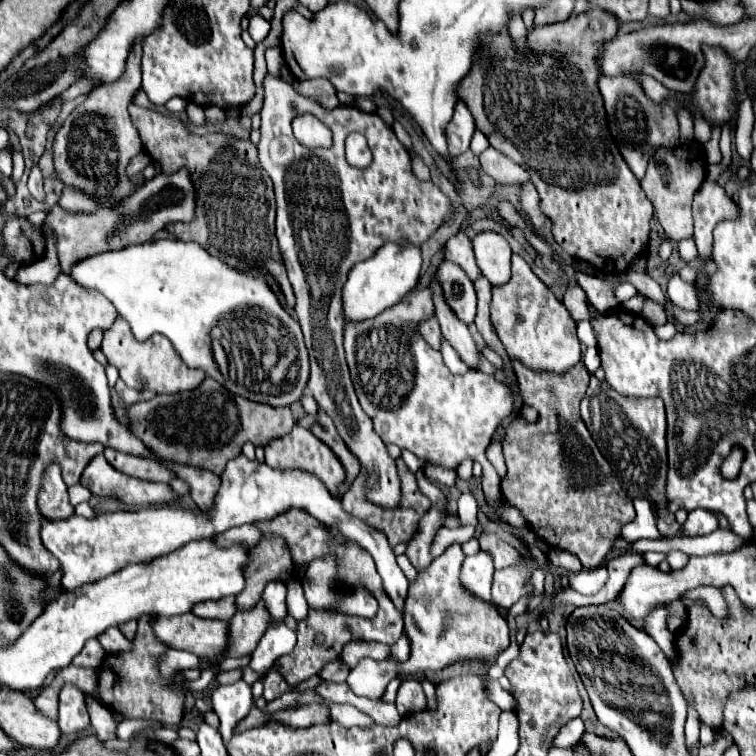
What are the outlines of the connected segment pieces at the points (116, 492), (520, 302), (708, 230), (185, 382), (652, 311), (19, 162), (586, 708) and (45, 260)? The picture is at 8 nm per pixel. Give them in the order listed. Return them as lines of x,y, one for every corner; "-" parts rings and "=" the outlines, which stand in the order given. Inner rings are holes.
97,455
85,467
81,475
81,485
87,487
95,495
115,497
125,505
143,507
155,503
175,503
179,495
171,489
169,483
155,483
145,479
135,479
131,475
123,475
105,459
105,455
=
513,255
513,273
505,285
493,287
491,323
505,345
509,359
521,361
533,371
567,373
581,361
581,345
575,333
575,321
551,289
531,271
521,255
=
703,183
693,199
695,243
701,259
709,259
713,251
713,225
725,219
737,219
739,209
717,183
=
117,319
113,327
103,333
101,351
107,363
115,365
119,369
121,379
133,389
149,389
155,393
179,393
199,387
199,383
205,379
203,371
193,371
179,359
179,355
175,355
175,349
171,347
171,341
165,335
155,333
153,337
141,343
131,335
131,329
127,327
127,323
123,323
123,319
=
647,299
645,307
643,307
643,311
641,311
639,315
643,315
643,319
647,319
647,321
649,321
653,327
663,325
663,323
667,321
665,307
663,307
663,305
659,305
659,303
653,303
651,299
=
20,151
14,152
12,154
13,159
13,171
11,175
11,179
16,184
22,177
25,170
25,162
23,155
-
19,155
21,155
21,159
19,159
=
582,699
583,700
583,710
581,712
580,718
583,720
585,724
585,731
594,733
600,737
604,737
607,739
618,739
620,736
608,729
607,727
600,724
597,720
597,717
594,713
592,705
590,703
590,699
=
55,235
47,237
47,253
29,265
29,269
19,269
15,281
33,281
33,283
41,283
41,285
53,285
57,281
57,277
61,275
61,265
57,259
57,247
55,247

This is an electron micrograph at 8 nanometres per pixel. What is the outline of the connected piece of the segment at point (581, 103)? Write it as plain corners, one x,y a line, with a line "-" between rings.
599,7
571,15
561,23
533,27
529,43
541,57
523,57
515,53
515,45
507,33
495,35
479,47
469,75
459,85
459,99
471,107
477,129
487,135
497,151
529,171
531,181
541,195
541,209
553,221
555,241
569,255
591,263
601,273
611,271
615,265
629,265
645,251
649,241
649,221
653,217
649,199
627,163
623,163
623,157
609,135
603,97
597,89
599,67
595,67
595,47
599,47
603,39
611,39
617,29
617,17

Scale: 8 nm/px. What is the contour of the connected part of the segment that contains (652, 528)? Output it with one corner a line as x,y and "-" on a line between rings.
635,499
635,511
637,511
637,517
631,523
627,523
625,527
621,527
619,539
627,543
641,539
641,537
663,539
663,533
657,529
657,523
655,523
651,503
647,503
647,499

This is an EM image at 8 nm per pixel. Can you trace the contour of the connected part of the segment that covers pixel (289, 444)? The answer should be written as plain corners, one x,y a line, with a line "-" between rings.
295,425
291,429
289,435
281,437
281,439
273,439
271,443
267,443
265,447
265,463
269,467
275,467
275,469
301,469
301,471
309,471
313,473
315,477
319,477
323,481
323,485
329,489
331,495
339,495
339,487
343,485
345,481
345,467
343,463
339,461
339,457
325,445
321,443
321,439
317,439
311,431

